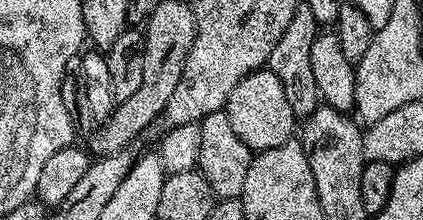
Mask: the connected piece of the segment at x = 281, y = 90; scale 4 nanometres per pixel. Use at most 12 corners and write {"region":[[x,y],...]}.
{"region":[[267,66],[233,86],[225,111],[255,154],[281,146],[297,118]]}

